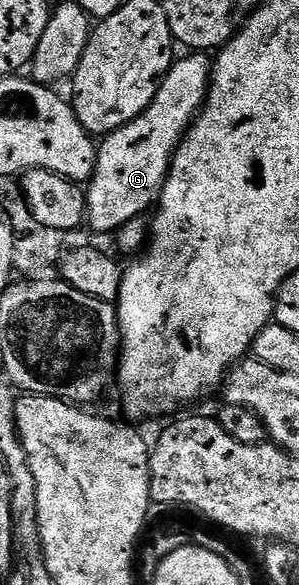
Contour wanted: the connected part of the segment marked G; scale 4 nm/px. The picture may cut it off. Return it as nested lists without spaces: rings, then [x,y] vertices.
[[[187,54],[184,60],[176,59],[149,107],[124,128],[102,137],[95,174],[85,188],[85,220],[93,231],[118,233],[130,220],[140,219],[143,211],[158,201],[175,149],[207,101],[212,67],[212,57],[207,54]]]

